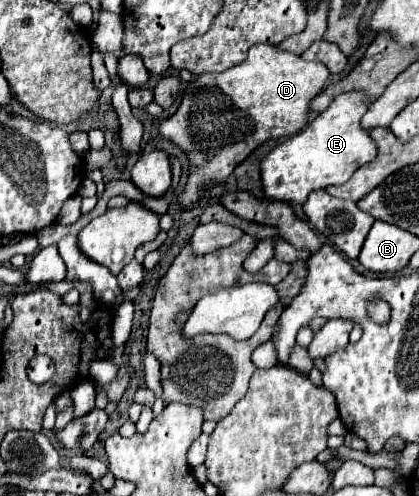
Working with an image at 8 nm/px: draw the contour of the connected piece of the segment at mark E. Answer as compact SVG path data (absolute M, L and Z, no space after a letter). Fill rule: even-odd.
M362 92L340 94L330 104L330 108L318 114L318 118L310 122L300 134L294 134L282 144L278 144L262 160L264 196L270 200L304 204L310 192L328 186L340 186L350 180L350 176L360 166L372 162L378 154L378 148L370 138L370 130L360 126L360 120L368 110L370 102L372 100Z

